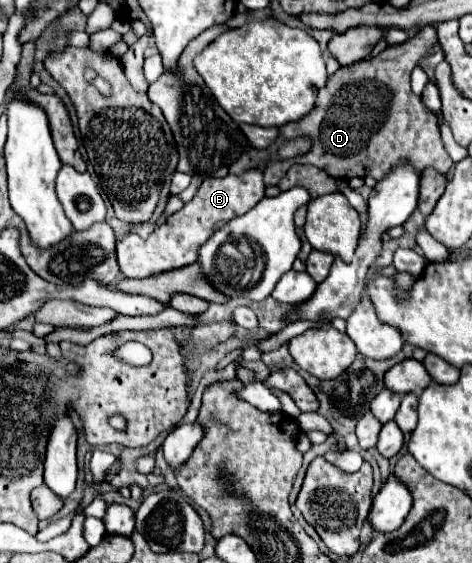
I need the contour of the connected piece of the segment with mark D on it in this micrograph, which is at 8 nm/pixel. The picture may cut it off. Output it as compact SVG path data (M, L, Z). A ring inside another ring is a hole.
M427 25L417 31L415 37L405 43L389 45L377 57L363 59L355 65L341 67L333 77L327 79L327 85L319 91L315 107L295 123L287 123L279 129L277 141L263 149L251 153L251 157L239 157L235 165L229 167L229 173L241 175L249 169L257 169L259 161L263 165L265 187L277 185L287 169L295 163L309 163L331 177L351 179L351 177L373 177L377 181L385 179L391 169L403 161L407 161L419 173L423 169L435 169L439 173L447 173L453 165L451 157L443 149L437 117L431 117L427 109L423 109L421 97L411 91L409 75L419 65L419 61L431 53L437 43L435 25ZM297 137L309 137L311 149L293 159L275 159L277 151Z

